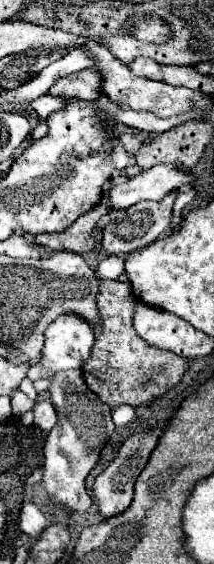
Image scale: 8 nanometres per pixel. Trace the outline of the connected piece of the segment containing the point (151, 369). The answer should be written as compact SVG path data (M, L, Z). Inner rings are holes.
M101 280L99 282L99 312L101 312L101 324L93 326L95 330L95 346L93 346L93 358L85 362L83 376L87 386L109 406L115 408L119 404L131 404L131 406L145 406L157 396L165 394L169 388L173 388L177 382L181 382L185 368L189 366L187 358L181 358L173 352L157 350L149 344L145 344L135 332L133 332L133 304L135 296L129 282L119 280ZM145 376L161 376L161 380L153 388L141 388L141 380Z

